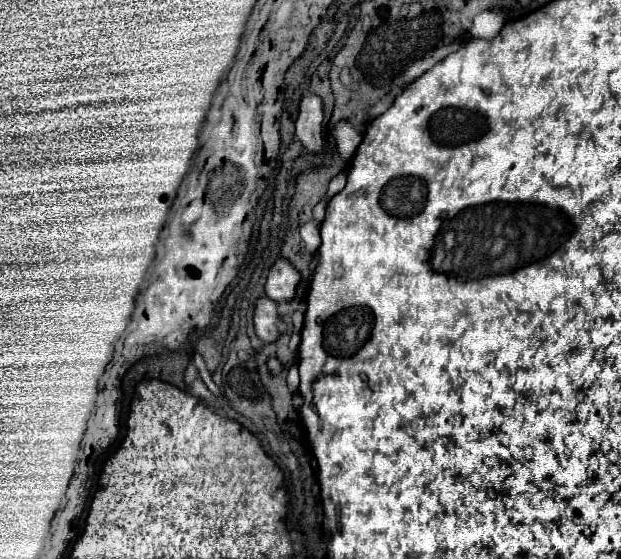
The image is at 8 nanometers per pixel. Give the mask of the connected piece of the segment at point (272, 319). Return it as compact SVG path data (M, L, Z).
M263 297L257 303L255 309L255 333L263 343L275 343L279 339L279 311L277 311L277 303Z

